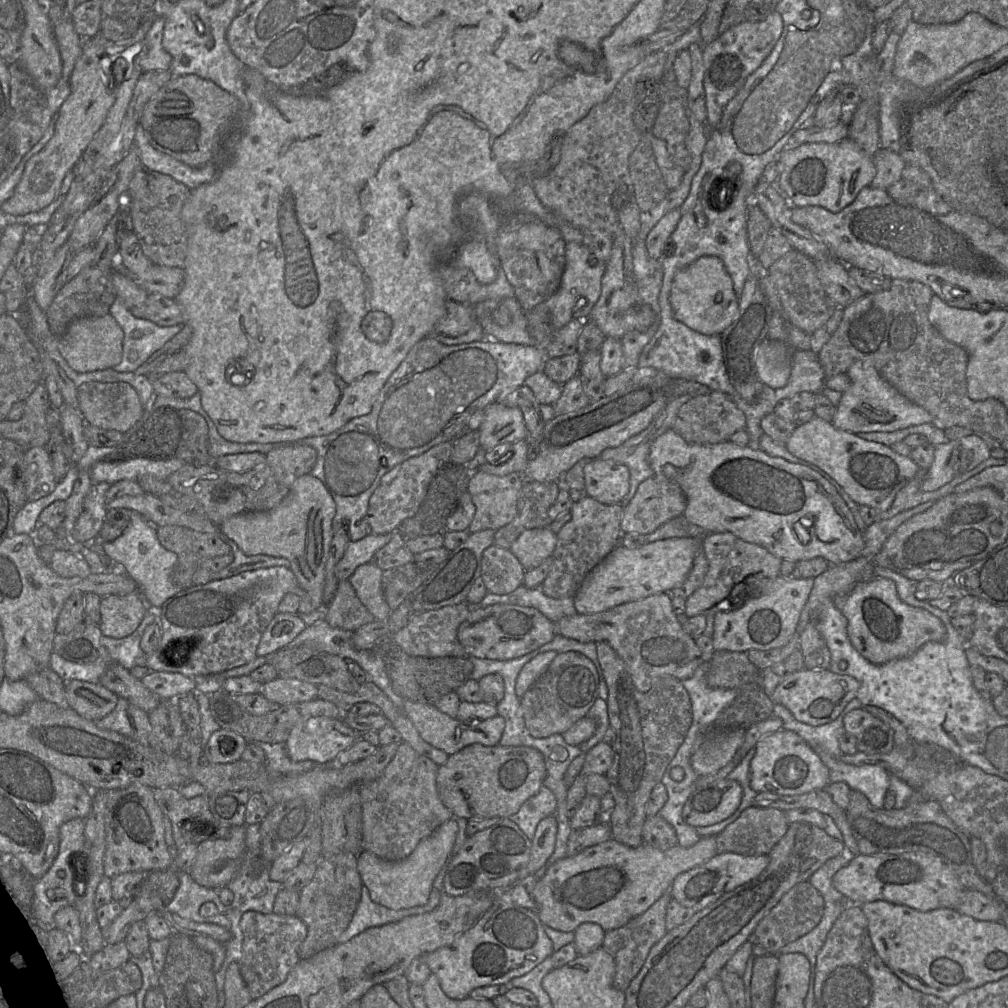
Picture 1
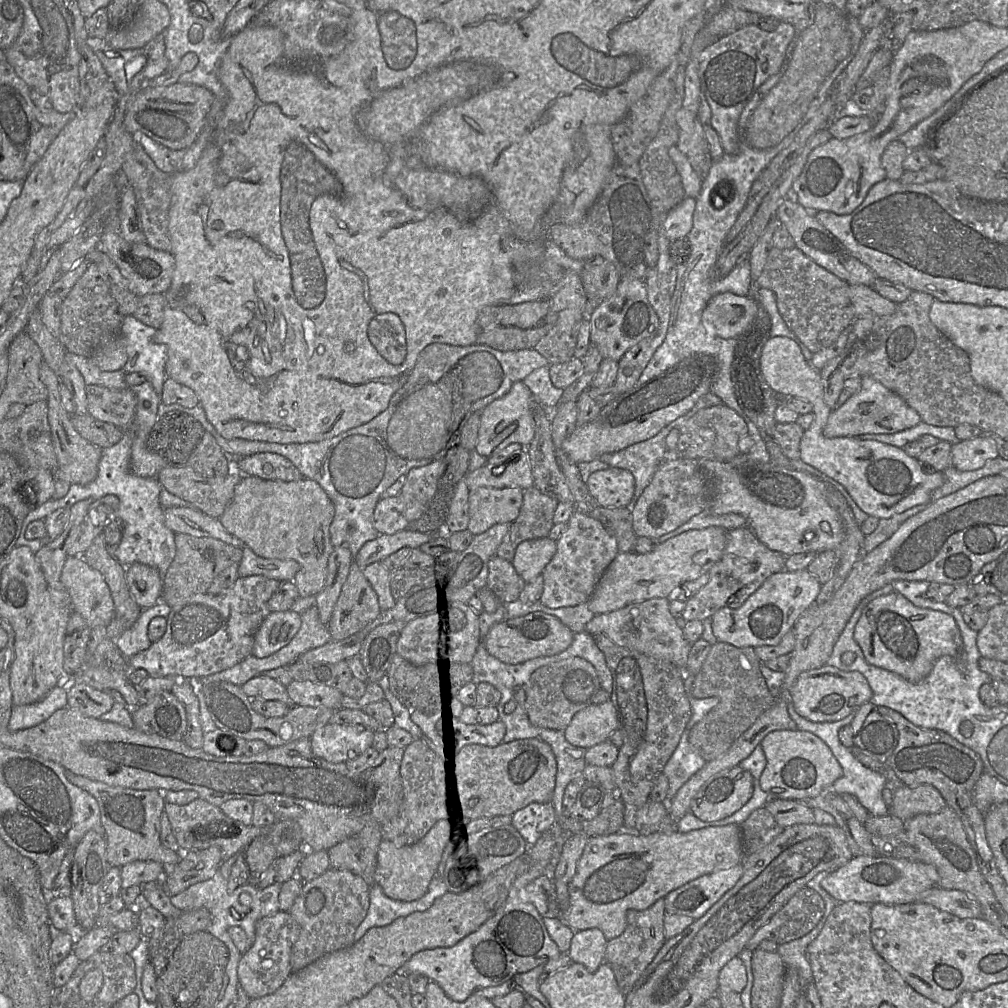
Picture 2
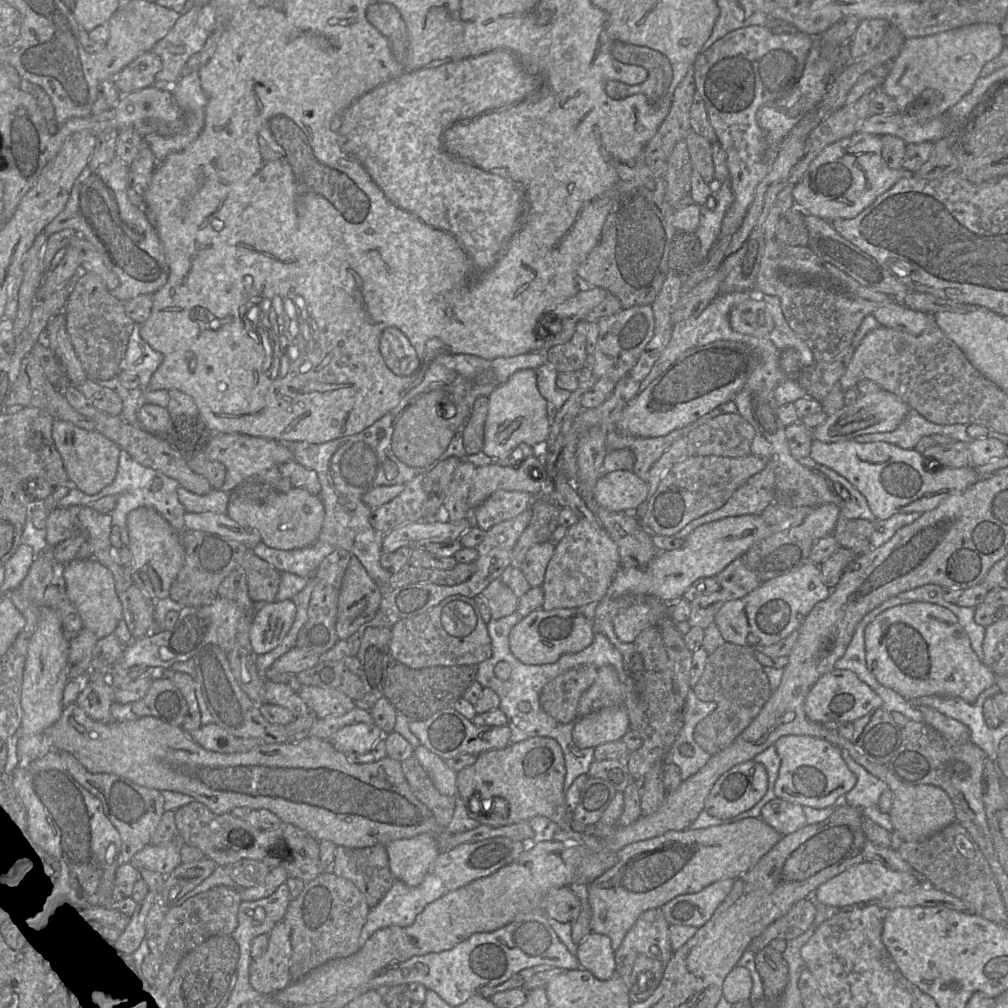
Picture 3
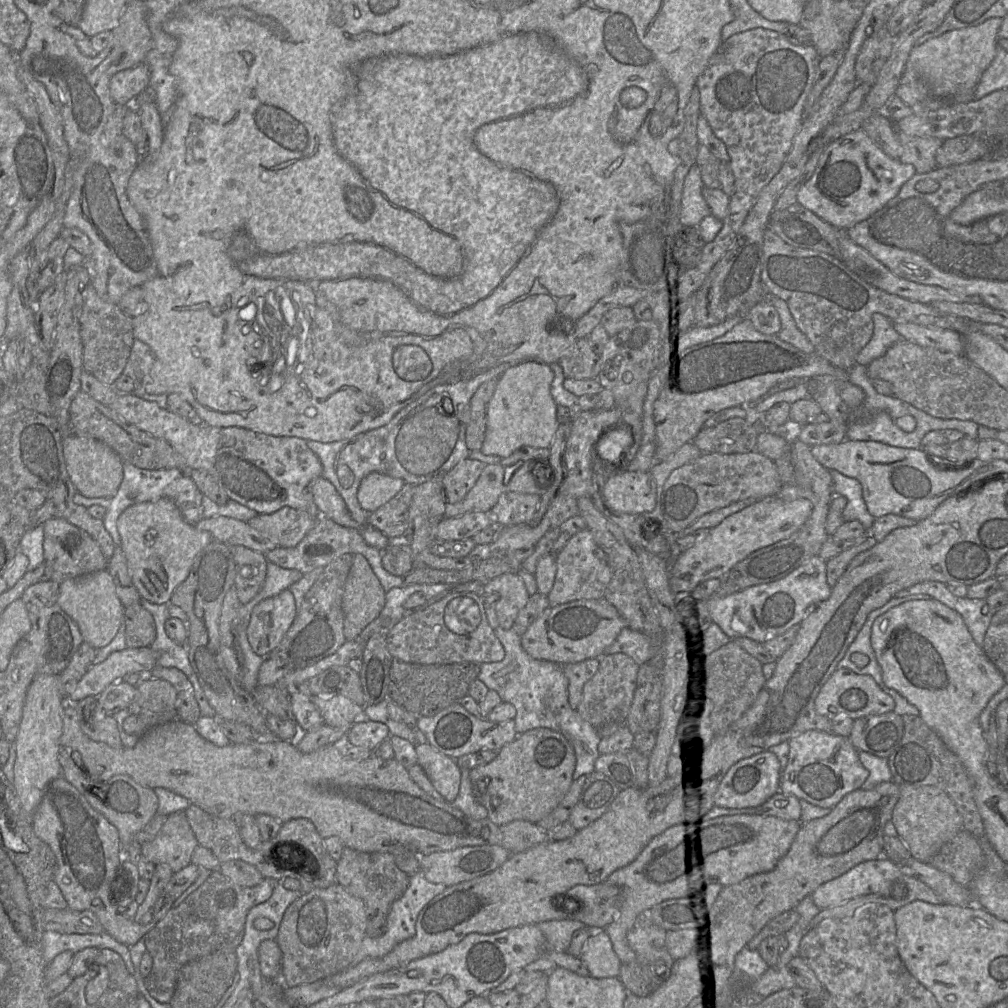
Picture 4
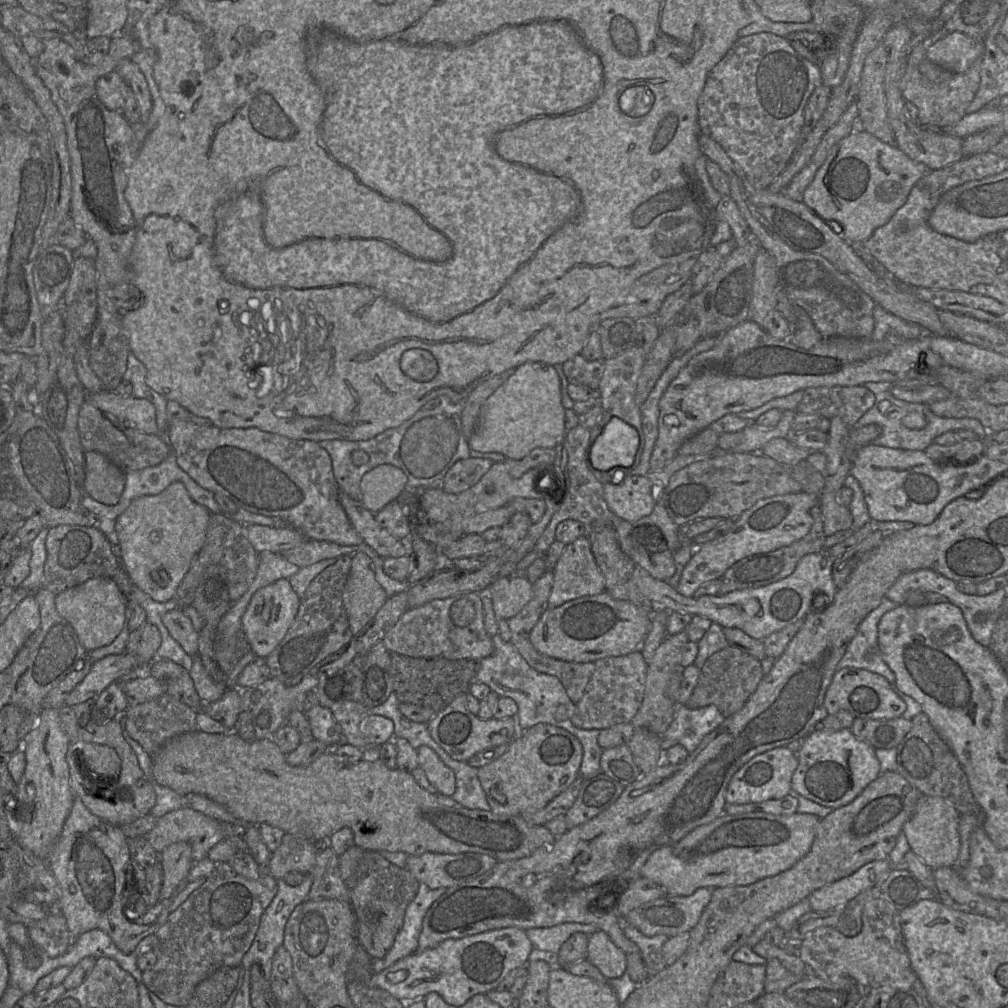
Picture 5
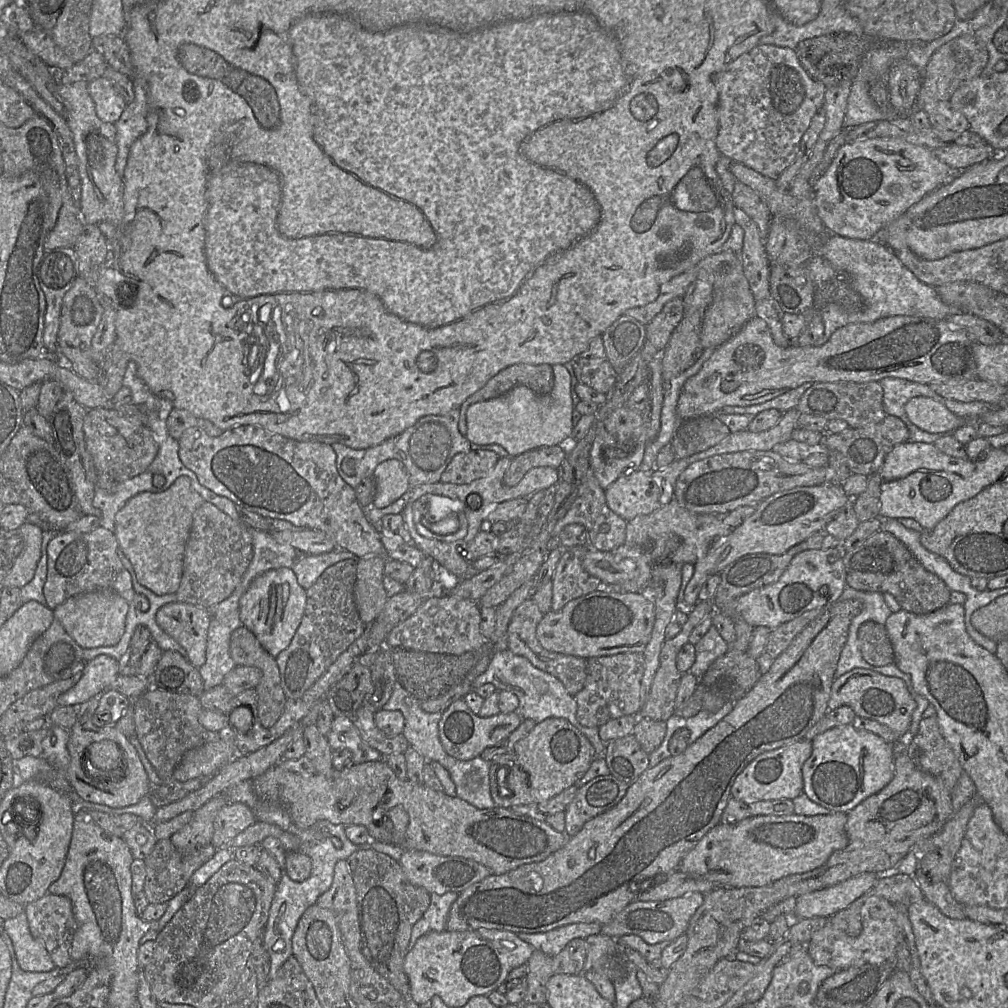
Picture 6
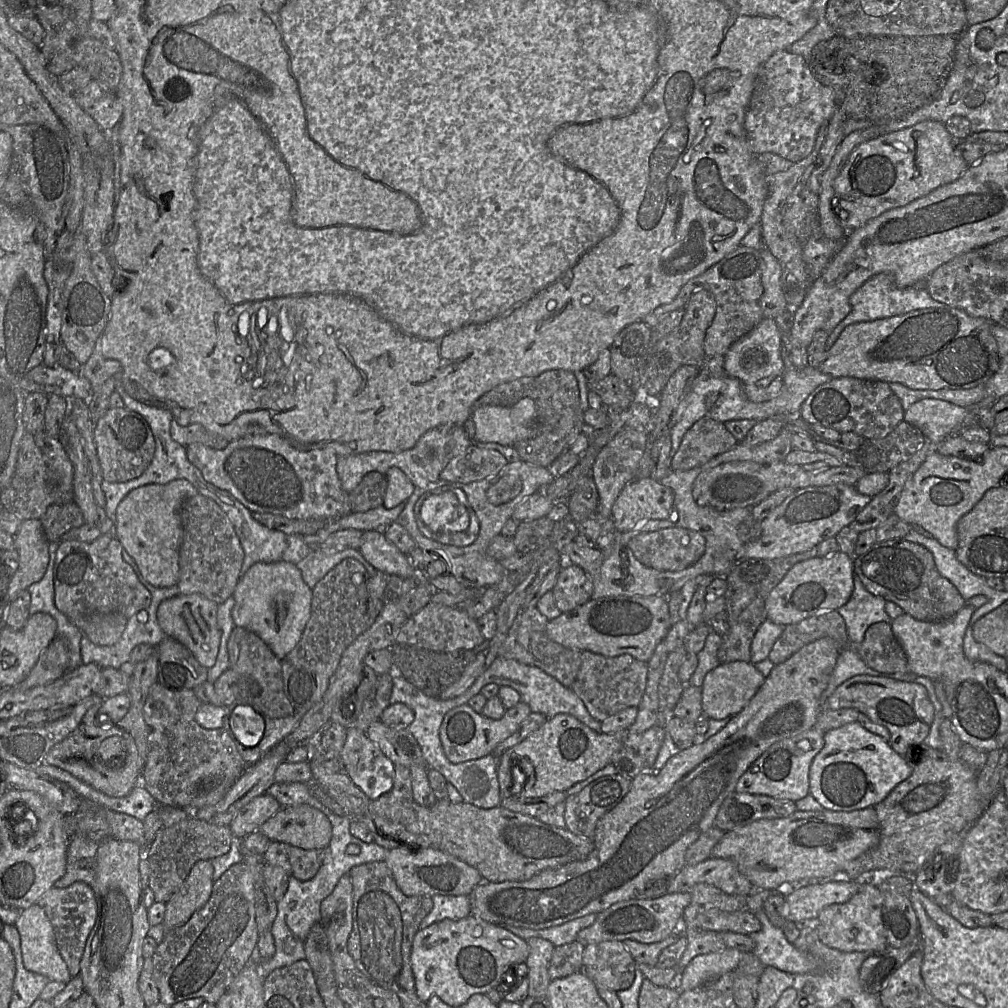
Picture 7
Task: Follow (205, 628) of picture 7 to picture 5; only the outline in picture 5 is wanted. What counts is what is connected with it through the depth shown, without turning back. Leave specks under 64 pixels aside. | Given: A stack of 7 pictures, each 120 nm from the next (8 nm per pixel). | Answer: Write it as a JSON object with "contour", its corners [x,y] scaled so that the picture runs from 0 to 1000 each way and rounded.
{"contour":[[[180,603],[169,605],[162,609],[160,614],[169,630],[183,646],[190,652],[196,651],[197,628],[182,605]]]}

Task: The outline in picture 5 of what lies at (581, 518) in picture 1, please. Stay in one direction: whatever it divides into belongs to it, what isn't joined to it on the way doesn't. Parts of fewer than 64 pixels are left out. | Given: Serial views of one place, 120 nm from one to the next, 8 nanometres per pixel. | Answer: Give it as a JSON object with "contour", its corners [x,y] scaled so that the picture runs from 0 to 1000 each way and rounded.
{"contour":[[[582,532],[574,533],[561,542],[548,567],[549,581],[541,600],[542,603],[552,603],[563,596],[592,590],[600,586],[600,573],[591,560]]]}

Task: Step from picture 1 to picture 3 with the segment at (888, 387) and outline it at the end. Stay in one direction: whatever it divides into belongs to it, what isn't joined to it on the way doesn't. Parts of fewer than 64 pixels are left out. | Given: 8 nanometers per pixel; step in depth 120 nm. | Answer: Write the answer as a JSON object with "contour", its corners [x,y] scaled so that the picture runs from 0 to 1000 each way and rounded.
{"contour":[[[872,387],[871,389],[852,392],[850,397],[821,412],[819,417],[806,427],[806,434],[816,439],[835,438],[863,430],[887,428],[898,416],[902,404],[889,392]]]}

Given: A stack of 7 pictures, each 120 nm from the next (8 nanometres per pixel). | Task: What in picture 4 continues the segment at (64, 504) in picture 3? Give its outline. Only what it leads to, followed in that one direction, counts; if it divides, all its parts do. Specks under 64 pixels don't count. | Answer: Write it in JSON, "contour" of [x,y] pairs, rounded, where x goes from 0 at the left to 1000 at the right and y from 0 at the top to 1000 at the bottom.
{"contour":[[[122,458],[122,475],[114,492],[109,494],[86,494],[76,488],[72,493],[72,497],[74,500],[85,504],[92,501],[101,502],[105,507],[101,515],[103,523],[110,531],[114,541],[119,541],[116,516],[120,509],[128,502],[141,498],[154,497],[160,494],[167,494],[178,504],[183,516],[193,521],[198,515],[202,514],[200,511],[201,492],[188,470],[176,464],[147,466]]]}

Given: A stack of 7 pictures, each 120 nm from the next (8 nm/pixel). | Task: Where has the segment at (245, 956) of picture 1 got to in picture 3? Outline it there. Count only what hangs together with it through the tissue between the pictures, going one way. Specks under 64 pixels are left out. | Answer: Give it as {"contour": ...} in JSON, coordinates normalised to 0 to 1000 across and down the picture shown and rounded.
{"contour":[[[280,913],[266,927],[266,938],[262,946],[248,955],[249,978],[260,988],[270,988],[284,980],[289,975],[288,949],[287,920]]]}

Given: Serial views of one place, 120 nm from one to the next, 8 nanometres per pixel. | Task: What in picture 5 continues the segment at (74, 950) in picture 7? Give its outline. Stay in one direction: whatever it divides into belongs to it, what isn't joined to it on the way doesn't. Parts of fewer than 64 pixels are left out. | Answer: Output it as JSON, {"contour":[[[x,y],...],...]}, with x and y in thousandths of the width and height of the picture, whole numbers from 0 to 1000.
{"contour":[[[59,897],[48,898],[47,903],[43,913],[27,920],[32,937],[49,949],[55,950],[66,944],[70,938],[70,929]]]}

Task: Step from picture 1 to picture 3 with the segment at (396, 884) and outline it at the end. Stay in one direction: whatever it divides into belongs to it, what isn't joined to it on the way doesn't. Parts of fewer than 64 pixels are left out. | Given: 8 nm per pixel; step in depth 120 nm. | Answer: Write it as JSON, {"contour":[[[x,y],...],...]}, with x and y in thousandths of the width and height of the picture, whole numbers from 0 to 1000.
{"contour":[[[428,826],[389,834],[382,842],[388,867],[392,873],[407,880],[415,879],[420,874],[437,846],[433,832]]]}

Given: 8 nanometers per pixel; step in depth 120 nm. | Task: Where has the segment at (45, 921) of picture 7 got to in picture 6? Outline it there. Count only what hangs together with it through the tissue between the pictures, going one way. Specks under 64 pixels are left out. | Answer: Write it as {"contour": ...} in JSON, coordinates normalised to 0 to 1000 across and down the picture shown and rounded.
{"contour":[[[26,905],[6,913],[4,921],[13,934],[19,957],[23,962],[48,964],[56,959],[44,936],[32,928]]]}

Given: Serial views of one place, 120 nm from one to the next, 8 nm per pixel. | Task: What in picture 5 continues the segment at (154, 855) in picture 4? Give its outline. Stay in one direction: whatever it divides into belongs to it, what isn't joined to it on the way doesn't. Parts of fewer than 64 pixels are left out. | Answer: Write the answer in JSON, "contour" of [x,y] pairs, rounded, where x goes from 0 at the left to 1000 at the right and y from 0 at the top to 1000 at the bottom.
{"contour":[[[182,801],[165,807],[156,813],[153,821],[145,828],[148,836],[156,846],[160,846],[168,838],[183,834],[190,841],[190,852],[196,855],[205,850],[207,843],[218,834],[230,828],[231,825],[238,827],[241,831],[241,823],[228,819],[227,816],[218,815],[199,806]]]}

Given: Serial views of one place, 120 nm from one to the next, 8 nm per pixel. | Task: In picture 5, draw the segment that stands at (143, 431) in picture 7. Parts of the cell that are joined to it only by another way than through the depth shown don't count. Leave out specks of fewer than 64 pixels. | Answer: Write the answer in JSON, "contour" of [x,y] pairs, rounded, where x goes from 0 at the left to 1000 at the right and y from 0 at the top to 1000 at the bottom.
{"contour":[[[84,397],[77,411],[77,428],[83,447],[103,451],[123,469],[155,462],[165,455],[170,443],[164,434],[147,432],[120,420],[113,412],[103,410]]]}

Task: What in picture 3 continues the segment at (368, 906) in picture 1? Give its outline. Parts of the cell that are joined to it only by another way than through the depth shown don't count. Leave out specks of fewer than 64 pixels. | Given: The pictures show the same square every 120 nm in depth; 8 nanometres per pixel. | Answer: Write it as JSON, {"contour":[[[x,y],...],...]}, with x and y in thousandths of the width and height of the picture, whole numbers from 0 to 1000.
{"contour":[[[428,864],[424,866],[420,874],[412,880],[404,879],[400,875],[392,873],[381,890],[372,899],[367,901],[364,914],[356,930],[357,939],[362,937],[370,926],[379,921],[387,919],[407,919],[412,914],[414,908],[418,906],[425,897],[436,892],[444,884],[438,873]]]}

